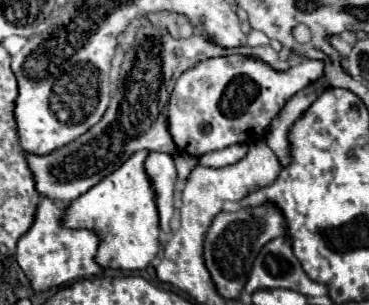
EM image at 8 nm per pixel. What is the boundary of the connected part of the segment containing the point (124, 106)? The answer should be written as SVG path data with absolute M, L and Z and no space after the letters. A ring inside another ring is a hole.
M149 19L131 23L121 35L119 43L123 47L121 69L119 69L121 87L113 93L111 105L105 111L103 119L87 133L83 133L81 137L77 137L75 141L53 153L47 155L25 153L27 165L35 179L35 189L39 191L41 197L53 197L53 201L61 201L63 205L67 205L73 199L77 199L81 193L85 193L89 187L99 183L103 177L107 177L111 171L115 171L135 151L147 149L147 151L163 151L173 155L177 147L167 129L167 103L181 73L185 73L185 69L191 69L199 61L211 57L245 55L245 57L257 57L259 61L273 65L273 69L277 71L285 71L291 67L287 61L279 61L277 51L273 51L271 47L221 49L209 43L207 37L201 35L201 31L195 31L191 39L175 41L169 33L155 29Z

